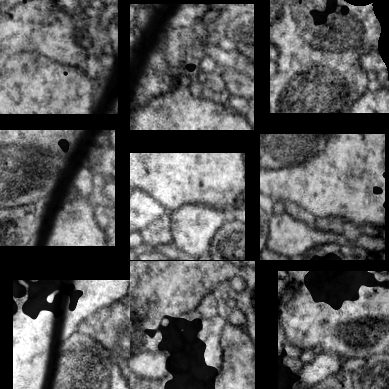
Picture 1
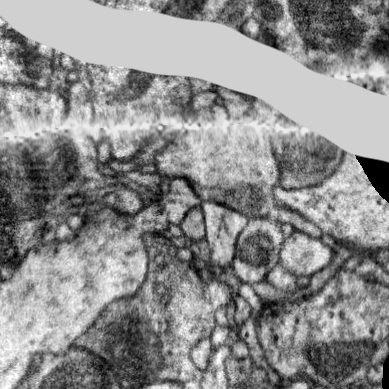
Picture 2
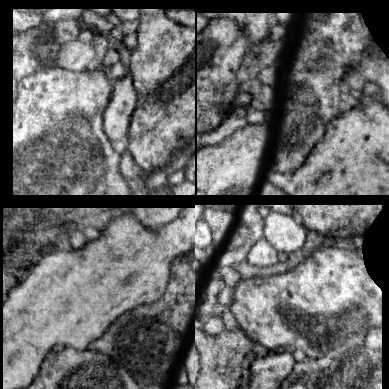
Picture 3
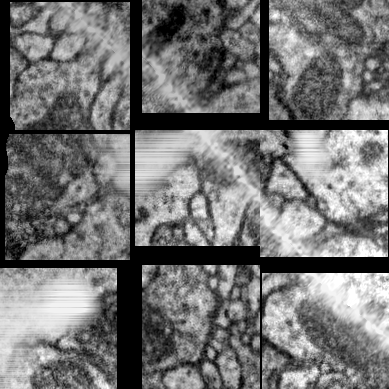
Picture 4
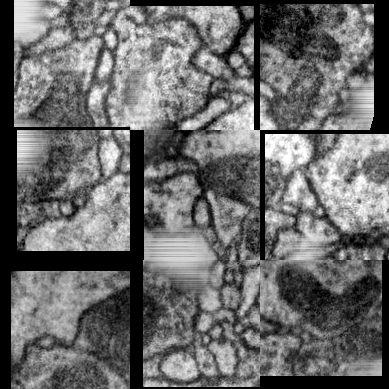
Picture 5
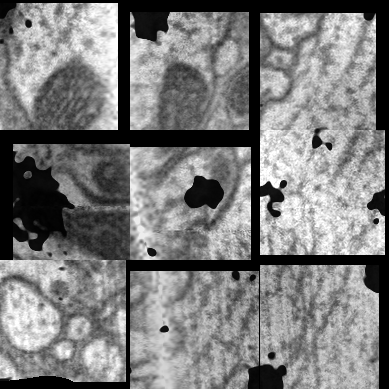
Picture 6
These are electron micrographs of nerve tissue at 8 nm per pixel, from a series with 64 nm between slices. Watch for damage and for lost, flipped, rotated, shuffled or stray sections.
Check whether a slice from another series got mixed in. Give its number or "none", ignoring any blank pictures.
6

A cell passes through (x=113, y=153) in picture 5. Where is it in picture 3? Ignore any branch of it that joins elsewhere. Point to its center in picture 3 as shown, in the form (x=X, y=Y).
(x=130, y=170)

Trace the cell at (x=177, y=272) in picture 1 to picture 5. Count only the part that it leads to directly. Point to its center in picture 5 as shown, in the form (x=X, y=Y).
(x=147, y=315)

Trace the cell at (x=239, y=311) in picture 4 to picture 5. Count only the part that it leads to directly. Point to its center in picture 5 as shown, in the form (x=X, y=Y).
(x=230, y=293)

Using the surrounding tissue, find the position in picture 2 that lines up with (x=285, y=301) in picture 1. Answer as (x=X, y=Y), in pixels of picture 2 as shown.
(x=269, y=323)

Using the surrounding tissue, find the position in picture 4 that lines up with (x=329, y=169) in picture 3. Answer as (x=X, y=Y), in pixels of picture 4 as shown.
(x=342, y=156)

